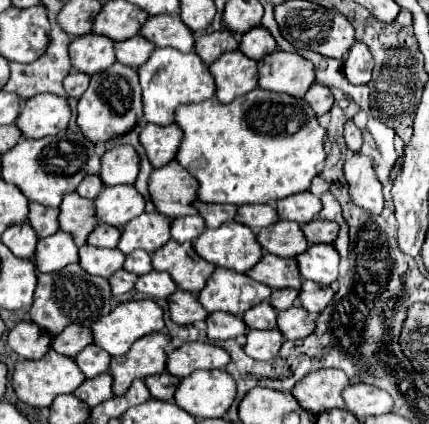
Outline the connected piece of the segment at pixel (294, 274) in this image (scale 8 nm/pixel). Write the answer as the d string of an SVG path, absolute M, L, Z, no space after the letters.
M264 254L260 262L248 270L248 276L256 282L262 282L270 288L300 288L300 272L294 258L280 258Z

